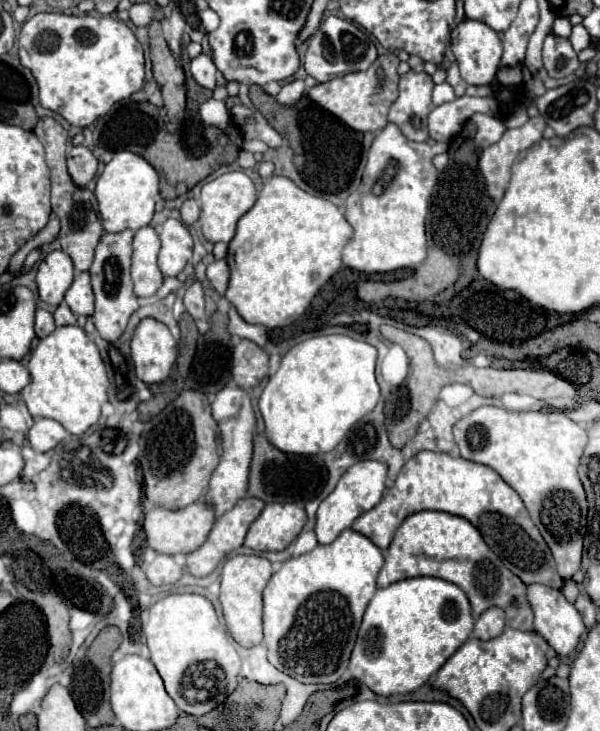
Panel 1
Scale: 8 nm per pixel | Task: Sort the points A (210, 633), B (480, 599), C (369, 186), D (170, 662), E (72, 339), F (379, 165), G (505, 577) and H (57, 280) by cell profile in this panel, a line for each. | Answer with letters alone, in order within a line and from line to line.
A D
B G
C F
E
H

